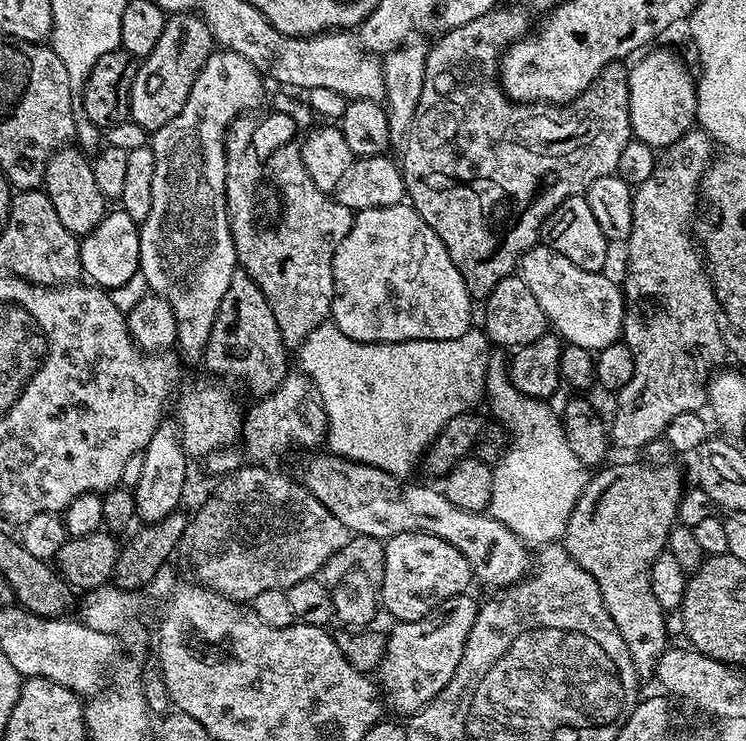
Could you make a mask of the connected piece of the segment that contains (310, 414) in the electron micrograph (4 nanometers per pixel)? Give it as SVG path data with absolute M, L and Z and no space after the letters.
M299 370L289 371L283 382L269 396L257 399L255 403L252 413L249 416L247 413L243 417L242 443L239 447L217 448L206 458L206 464L215 475L214 477L221 478L238 470L245 461L268 462L271 456L278 455L280 452L280 428L288 436L308 436L311 432L323 433L328 427L328 419L320 404L320 396L313 388L311 380Z

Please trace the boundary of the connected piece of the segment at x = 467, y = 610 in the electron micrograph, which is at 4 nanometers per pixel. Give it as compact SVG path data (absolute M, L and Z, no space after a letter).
M472 594L455 596L442 602L438 611L421 620L401 620L393 623L392 633L387 633L384 641L384 657L378 669L378 684L386 693L386 704L396 712L415 714L430 703L454 678L454 670L458 670L458 662L462 662L462 654L466 650L466 640L470 638L470 628L474 626L474 618L478 611L478 600Z

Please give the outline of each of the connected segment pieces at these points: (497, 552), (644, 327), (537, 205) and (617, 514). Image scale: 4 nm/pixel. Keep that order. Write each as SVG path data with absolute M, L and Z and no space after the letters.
M323 455L312 456L305 462L302 483L314 498L318 498L323 506L329 508L330 514L338 518L338 522L345 524L349 533L372 536L381 542L386 542L392 536L406 534L407 532L434 534L438 538L450 542L450 546L459 550L462 558L466 558L466 562L470 562L473 577L477 581L481 580L482 583L489 584L492 590L509 588L511 584L516 584L529 575L529 545L521 542L513 532L506 530L506 526L502 526L502 522L498 522L492 516L479 512L458 510L458 506L454 506L454 502L447 500L439 487L427 488L424 484L408 484L412 482L386 474L369 464L359 464L353 460L346 460L343 456Z
M693 130L687 132L678 142L674 142L669 148L663 149L655 157L653 172L645 181L635 185L632 194L632 225L630 234L626 241L628 247L628 273L622 279L622 291L626 301L624 309L624 331L622 333L623 343L630 346L630 350L636 356L634 358L634 378L623 388L621 392L615 393L616 417L610 420L610 440L613 445L620 448L644 448L651 440L659 441L663 437L666 426L670 426L670 421L677 414L687 412L700 412L708 402L708 382L714 370L721 367L720 364L726 360L726 345L724 342L725 329L722 327L722 313L720 303L716 297L716 289L712 287L712 277L708 275L706 261L698 247L697 237L694 235L694 217L698 212L698 193L700 192L700 181L704 178L704 172L714 159L714 141L707 132L703 130Z
M500 6L493 11L482 14L482 18L474 18L474 22L466 22L466 26L447 29L443 33L445 36L437 38L436 45L431 45L428 48L426 78L422 82L422 98L418 98L418 106L414 110L412 125L408 127L406 139L403 141L405 144L402 171L407 199L416 209L417 214L432 227L434 234L438 234L438 238L442 238L454 266L458 266L458 270L466 282L466 290L476 302L486 301L494 288L498 286L498 282L502 282L507 276L513 275L517 271L524 253L537 247L546 218L558 205L566 202L566 198L587 193L590 182L594 182L594 178L610 176L616 172L618 158L621 157L622 150L633 139L630 110L628 109L630 84L627 63L607 64L602 70L602 74L598 74L595 82L582 95L571 100L569 104L519 104L517 100L512 100L501 90L498 79L500 57L512 41L520 39L529 31L530 23L528 24L528 20L524 16L527 15L515 7L503 8Z
M616 464L613 468L604 466L596 477L585 483L582 494L574 506L568 519L568 525L562 537L564 548L598 582L598 590L602 590L602 602L614 618L614 626L618 634L622 634L622 642L626 642L626 650L630 650L630 658L634 662L634 670L641 681L652 680L656 674L659 659L670 647L668 641L668 624L666 613L654 598L654 590L650 590L650 566L654 566L654 558L662 554L668 547L668 535L672 533L680 514L680 502L686 491L686 483L680 472L672 464Z

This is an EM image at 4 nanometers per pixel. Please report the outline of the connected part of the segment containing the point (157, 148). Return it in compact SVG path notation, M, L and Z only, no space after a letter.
M227 50L213 51L208 57L206 66L202 66L202 70L198 74L198 78L194 82L194 86L190 90L190 98L186 98L186 106L182 106L182 114L178 114L178 118L174 118L170 122L166 122L166 126L162 126L151 137L150 147L154 154L154 202L150 202L150 214L140 224L140 271L145 276L145 281L149 289L155 295L160 296L170 306L170 310L174 312L176 319L176 344L178 352L185 361L199 361L204 355L204 347L208 345L210 338L210 330L214 326L214 318L218 306L222 302L222 294L226 294L226 286L230 286L230 278L238 271L236 262L236 251L232 245L232 231L230 230L230 222L228 221L228 203L226 202L226 158L224 157L224 136L228 132L228 126L238 116L251 113L256 110L260 104L260 99L264 96L264 84L262 74L249 60L242 58L237 52Z

